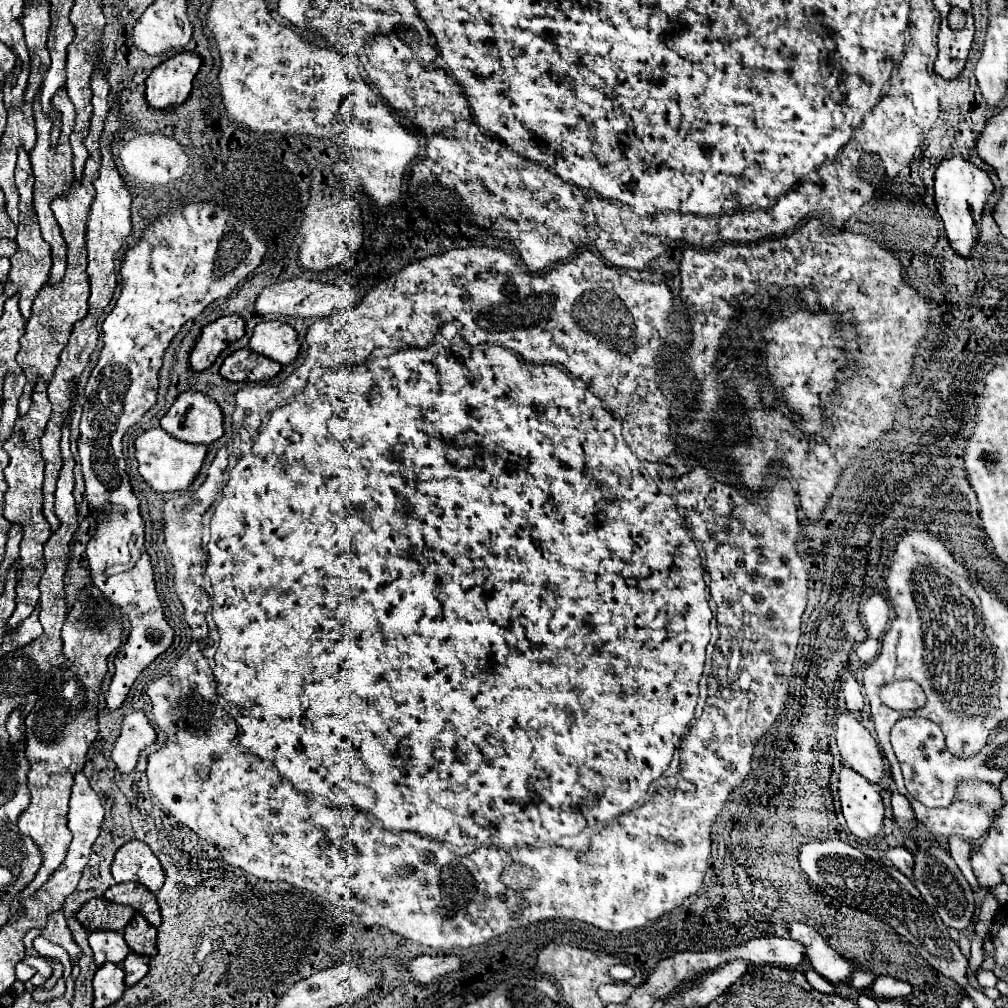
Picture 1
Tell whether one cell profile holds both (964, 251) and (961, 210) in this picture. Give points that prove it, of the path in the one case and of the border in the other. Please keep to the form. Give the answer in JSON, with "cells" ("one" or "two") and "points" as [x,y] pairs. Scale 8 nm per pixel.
{"cells":"one","points":[[967,242]]}

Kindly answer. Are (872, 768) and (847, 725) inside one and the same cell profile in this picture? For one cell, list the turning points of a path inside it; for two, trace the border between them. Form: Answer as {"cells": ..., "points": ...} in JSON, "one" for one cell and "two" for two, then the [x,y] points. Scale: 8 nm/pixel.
{"cells":"one","points":[[860,746]]}

